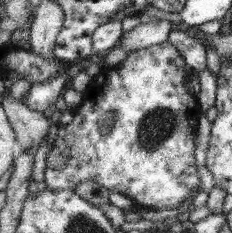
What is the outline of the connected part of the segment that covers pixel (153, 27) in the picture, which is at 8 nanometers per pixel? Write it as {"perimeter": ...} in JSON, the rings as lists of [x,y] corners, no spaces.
{"perimeter":[[[166,19],[150,20],[140,23],[130,31],[124,31],[118,46],[123,46],[126,52],[148,48],[167,41],[172,30],[172,23]]]}

